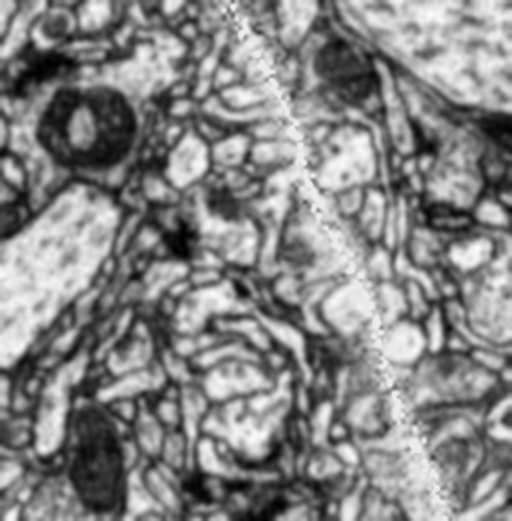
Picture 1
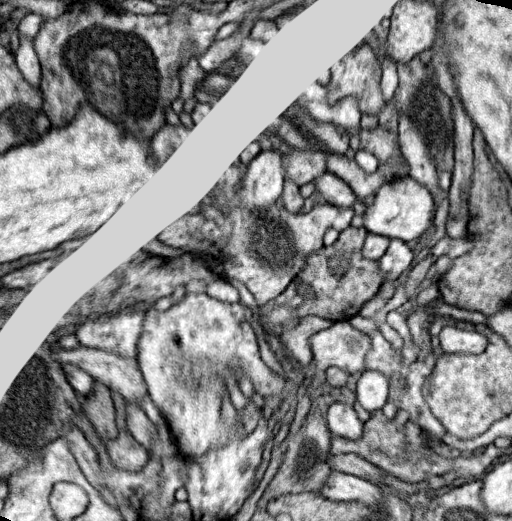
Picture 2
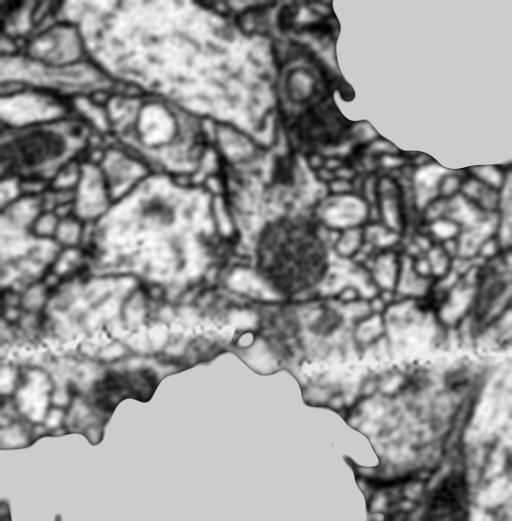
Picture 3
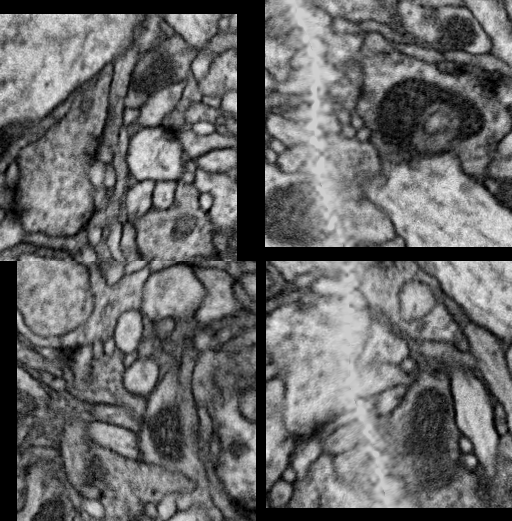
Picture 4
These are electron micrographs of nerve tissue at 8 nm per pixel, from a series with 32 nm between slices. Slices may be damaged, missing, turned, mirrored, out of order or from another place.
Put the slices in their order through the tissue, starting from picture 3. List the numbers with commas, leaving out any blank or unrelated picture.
3, 4, 2, 1

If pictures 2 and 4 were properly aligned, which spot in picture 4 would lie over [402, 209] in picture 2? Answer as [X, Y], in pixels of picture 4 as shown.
[157, 153]

